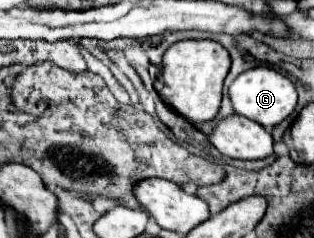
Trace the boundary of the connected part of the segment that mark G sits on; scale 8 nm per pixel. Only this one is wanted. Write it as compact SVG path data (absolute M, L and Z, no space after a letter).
M254 67L236 77L236 81L230 85L230 99L232 99L232 107L238 115L254 119L256 123L270 129L274 125L282 123L296 109L298 93L296 93L294 83L286 75L282 75L270 67Z

